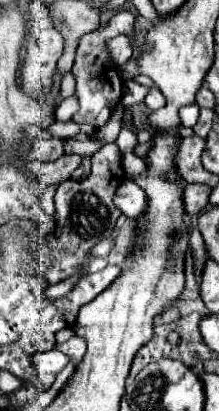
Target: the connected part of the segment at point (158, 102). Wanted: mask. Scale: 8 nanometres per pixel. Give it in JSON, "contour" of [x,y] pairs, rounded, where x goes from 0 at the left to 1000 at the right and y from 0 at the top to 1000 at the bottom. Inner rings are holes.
{"contour":[[[694,212],[694,217],[685,217],[685,226],[676,226],[676,236],[667,236],[667,255],[676,255],[694,270],[712,270],[712,265],[749,260],[749,251],[758,251],[749,231],[740,231],[712,212]]]}

